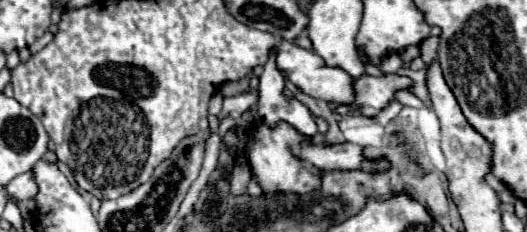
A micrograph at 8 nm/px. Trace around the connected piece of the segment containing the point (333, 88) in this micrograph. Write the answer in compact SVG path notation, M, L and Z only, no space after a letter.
M282 41L276 47L276 67L280 69L280 73L286 79L290 79L298 89L302 89L310 97L332 101L332 103L350 103L352 101L352 77L338 67L326 67L324 61L314 51L306 51L302 47L294 45L292 41Z

